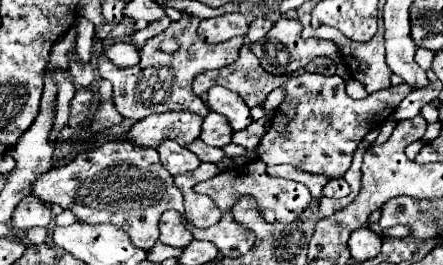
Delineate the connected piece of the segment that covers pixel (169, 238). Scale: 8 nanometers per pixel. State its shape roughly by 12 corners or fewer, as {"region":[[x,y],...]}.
{"region":[[180,212],[160,220],[160,242],[186,248],[194,240]]}

